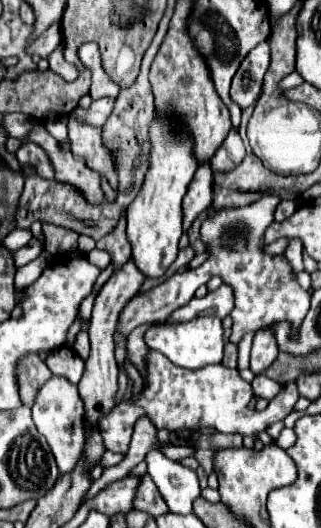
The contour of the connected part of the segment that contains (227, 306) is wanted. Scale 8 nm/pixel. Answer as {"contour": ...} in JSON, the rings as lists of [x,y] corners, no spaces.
{"contour":[[[220,285],[216,291],[210,291],[202,299],[192,299],[192,303],[186,303],[180,307],[180,311],[174,311],[168,319],[194,319],[204,315],[216,315],[218,319],[224,319],[230,315],[234,307],[234,293],[230,285]]]}

